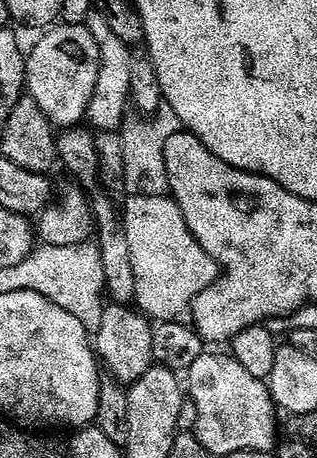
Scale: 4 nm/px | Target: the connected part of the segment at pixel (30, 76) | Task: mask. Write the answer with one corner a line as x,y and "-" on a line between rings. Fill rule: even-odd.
60,22
41,32
44,33
37,38
36,45
26,52
24,82
27,95
42,106
42,114
46,114
57,129
79,125
87,117
94,82
98,82
98,42
94,42
94,34
90,34
84,22

